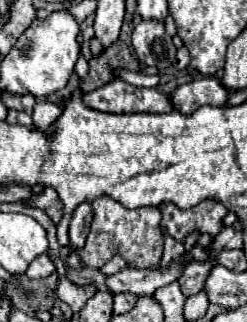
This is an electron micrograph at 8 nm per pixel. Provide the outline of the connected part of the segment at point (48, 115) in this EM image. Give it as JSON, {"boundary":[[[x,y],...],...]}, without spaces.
{"boundary":[[[39,101],[33,109],[33,121],[47,137],[55,133],[55,121],[59,115],[61,115],[61,109],[55,103],[47,103],[47,101]]]}

